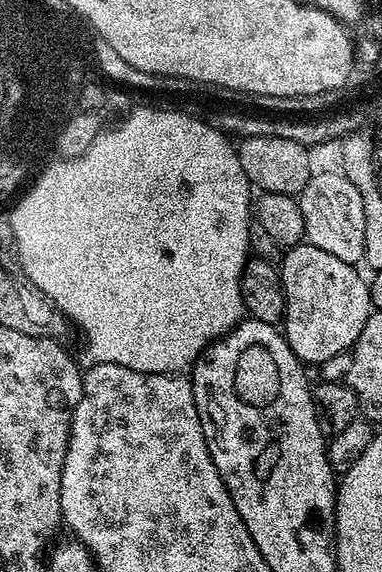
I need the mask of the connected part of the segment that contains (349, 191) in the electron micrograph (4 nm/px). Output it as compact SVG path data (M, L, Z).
M316 171L312 175L311 181L305 185L297 197L301 206L301 218L305 218L305 240L306 243L333 254L333 258L341 258L341 262L358 265L362 261L365 250L365 215L361 194L357 190L357 186L353 186L353 182L349 182L349 178L343 176L342 171L334 171Z

